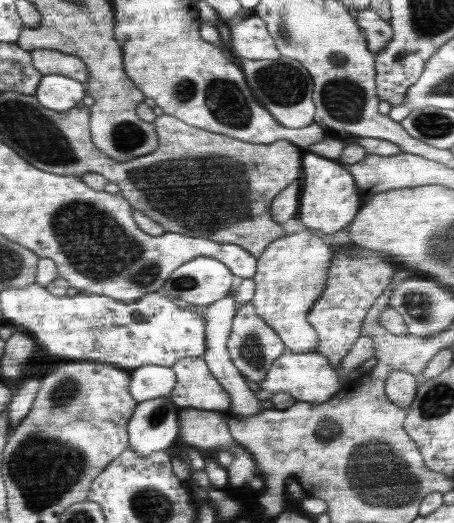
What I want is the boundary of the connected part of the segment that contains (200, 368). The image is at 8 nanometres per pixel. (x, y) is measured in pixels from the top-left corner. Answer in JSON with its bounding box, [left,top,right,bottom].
[171,358,231,412]

